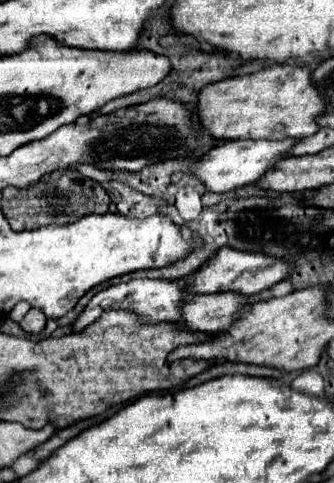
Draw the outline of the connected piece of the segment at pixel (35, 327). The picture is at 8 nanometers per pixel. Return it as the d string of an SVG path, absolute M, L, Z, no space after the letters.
M31 309L31 311L21 319L19 327L21 327L27 335L39 335L39 333L43 331L43 327L45 327L45 321L47 321L47 317L41 315L41 311Z

